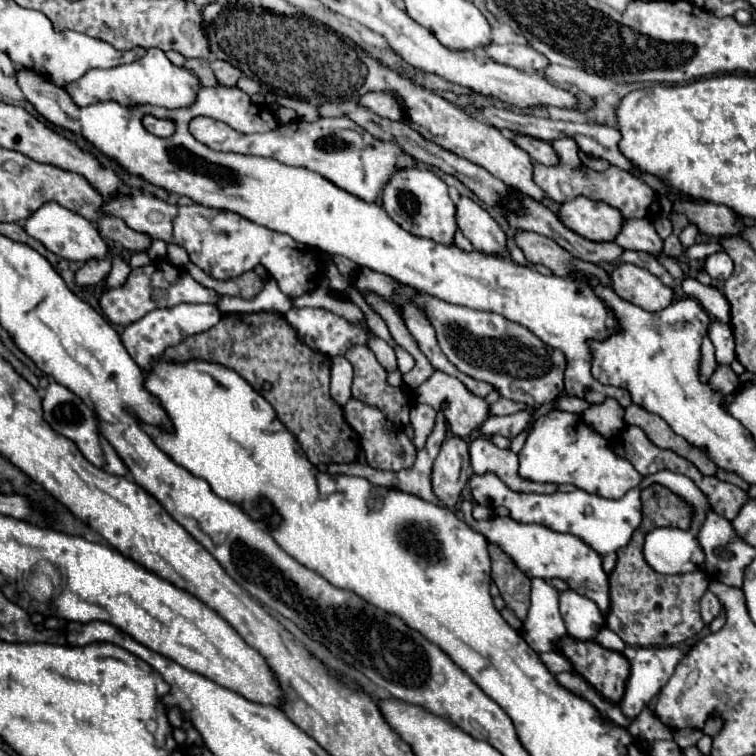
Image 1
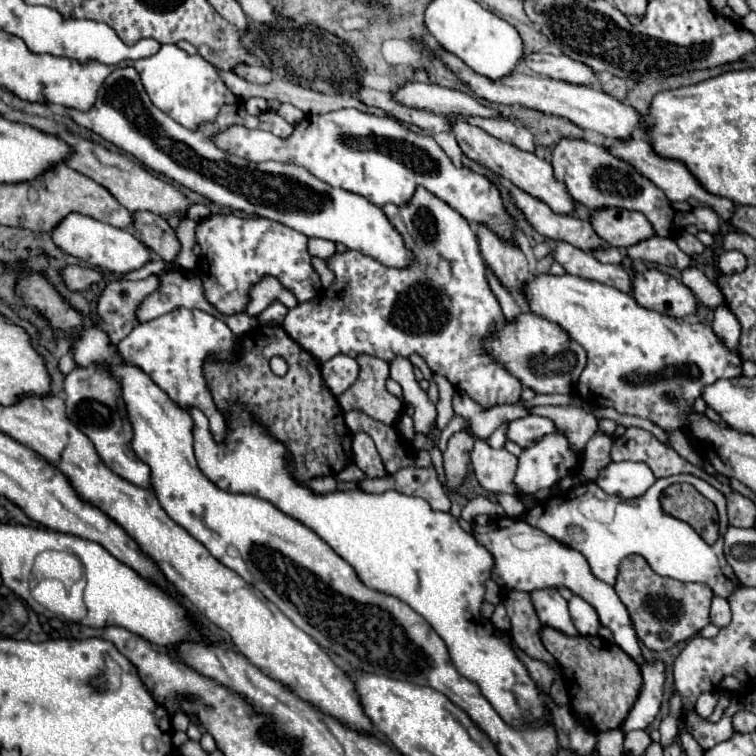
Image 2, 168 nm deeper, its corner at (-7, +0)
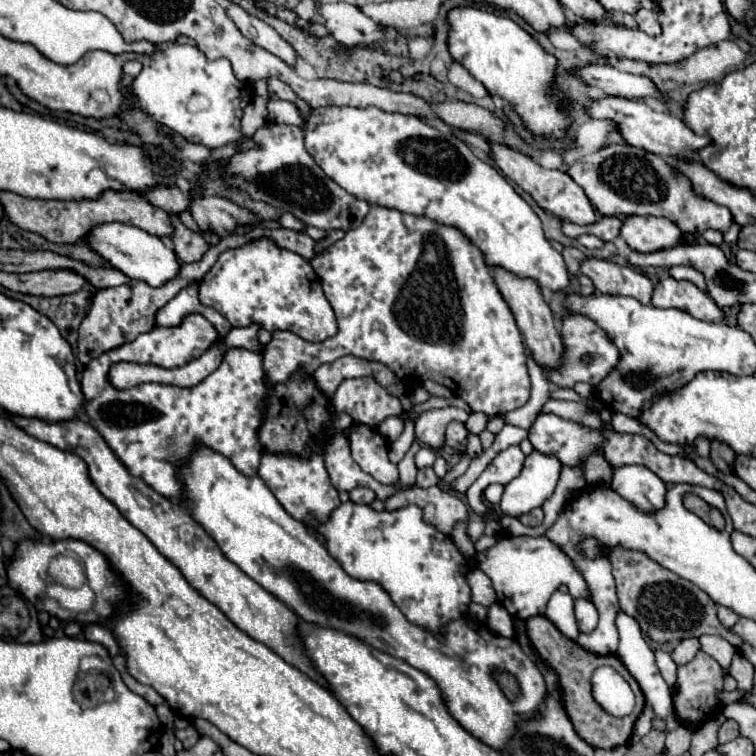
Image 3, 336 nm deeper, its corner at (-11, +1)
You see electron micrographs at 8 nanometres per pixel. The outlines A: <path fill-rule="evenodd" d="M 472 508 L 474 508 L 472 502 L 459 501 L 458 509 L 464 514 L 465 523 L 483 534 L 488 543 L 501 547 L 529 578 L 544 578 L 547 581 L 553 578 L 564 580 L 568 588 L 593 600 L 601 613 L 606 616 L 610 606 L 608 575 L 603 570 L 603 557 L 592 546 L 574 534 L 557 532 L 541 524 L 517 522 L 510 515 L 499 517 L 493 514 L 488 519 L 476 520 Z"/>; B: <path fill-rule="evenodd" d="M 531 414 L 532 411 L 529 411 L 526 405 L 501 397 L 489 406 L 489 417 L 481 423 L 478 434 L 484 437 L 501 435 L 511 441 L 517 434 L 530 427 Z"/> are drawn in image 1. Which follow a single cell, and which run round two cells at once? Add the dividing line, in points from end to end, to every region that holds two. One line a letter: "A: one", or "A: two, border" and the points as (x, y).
A: one
B: two, border (526, 409), (508, 414), (489, 415)

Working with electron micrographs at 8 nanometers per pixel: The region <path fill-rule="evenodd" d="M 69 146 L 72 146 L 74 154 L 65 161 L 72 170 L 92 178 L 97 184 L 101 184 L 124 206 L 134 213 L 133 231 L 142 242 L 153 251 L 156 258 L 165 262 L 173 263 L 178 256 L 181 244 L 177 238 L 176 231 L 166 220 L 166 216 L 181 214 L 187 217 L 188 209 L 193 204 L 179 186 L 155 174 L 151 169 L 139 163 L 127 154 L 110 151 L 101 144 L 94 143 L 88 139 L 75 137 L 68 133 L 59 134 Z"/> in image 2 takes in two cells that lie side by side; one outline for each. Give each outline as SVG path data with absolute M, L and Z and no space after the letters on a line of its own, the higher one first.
M68 133L59 134L59 138L63 138L64 142L72 146L74 150L72 157L65 161L66 165L104 186L130 212L147 211L163 217L173 214L181 214L187 217L188 209L193 202L180 191L179 186L176 186L170 180L155 174L151 169L147 169L145 165L127 156L124 152L110 151L101 144Z
M147 211L135 212L132 230L156 258L173 263L178 256L181 244L176 231L165 217Z

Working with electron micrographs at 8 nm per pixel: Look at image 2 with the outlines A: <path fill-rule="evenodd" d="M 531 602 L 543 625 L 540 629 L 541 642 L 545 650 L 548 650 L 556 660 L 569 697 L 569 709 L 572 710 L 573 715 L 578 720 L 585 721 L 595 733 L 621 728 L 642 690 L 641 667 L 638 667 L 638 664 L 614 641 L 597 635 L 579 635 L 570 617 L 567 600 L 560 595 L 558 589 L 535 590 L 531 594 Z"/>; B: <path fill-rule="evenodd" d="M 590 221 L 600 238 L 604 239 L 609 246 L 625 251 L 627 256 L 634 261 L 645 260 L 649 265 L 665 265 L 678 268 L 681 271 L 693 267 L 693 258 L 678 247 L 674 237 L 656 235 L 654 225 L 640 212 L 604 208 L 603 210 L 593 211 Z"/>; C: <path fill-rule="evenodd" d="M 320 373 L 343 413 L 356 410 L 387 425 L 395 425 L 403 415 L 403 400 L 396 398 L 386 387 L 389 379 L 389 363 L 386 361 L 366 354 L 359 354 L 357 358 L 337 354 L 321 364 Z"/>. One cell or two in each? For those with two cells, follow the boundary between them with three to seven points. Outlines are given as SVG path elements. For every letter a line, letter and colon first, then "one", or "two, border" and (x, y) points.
A: two, border (543, 626), (550, 625), (567, 635), (579, 635)
B: two, border (655, 235), (638, 241), (625, 251)
C: two, border (357, 358), (359, 366), (357, 377), (342, 393), (335, 397)

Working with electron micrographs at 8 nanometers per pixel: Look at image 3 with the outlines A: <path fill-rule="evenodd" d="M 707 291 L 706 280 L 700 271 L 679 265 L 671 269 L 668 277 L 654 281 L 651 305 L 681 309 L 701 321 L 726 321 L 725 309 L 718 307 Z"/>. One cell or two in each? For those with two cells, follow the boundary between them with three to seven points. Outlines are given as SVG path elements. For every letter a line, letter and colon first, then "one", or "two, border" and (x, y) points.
A: two, border (671, 275), (678, 279), (690, 280), (706, 292)

